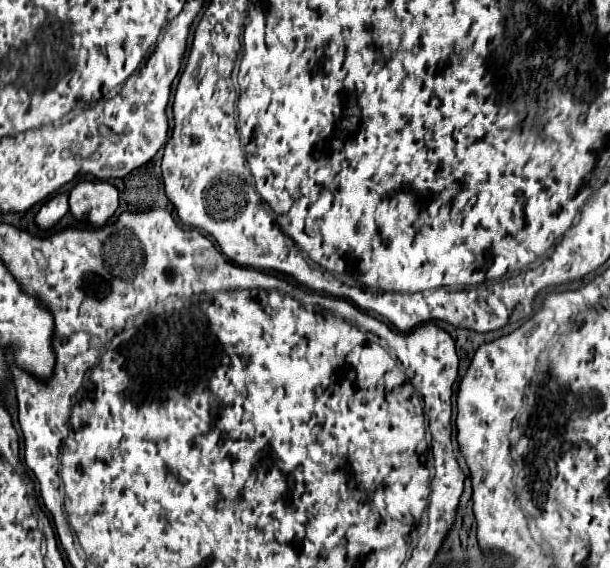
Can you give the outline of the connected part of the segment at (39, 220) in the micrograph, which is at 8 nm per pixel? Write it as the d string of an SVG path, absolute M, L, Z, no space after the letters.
M57 193L57 195L49 197L49 199L41 205L41 209L39 209L37 217L35 217L35 223L37 223L41 229L49 229L49 227L53 227L67 211L69 211L67 193Z

